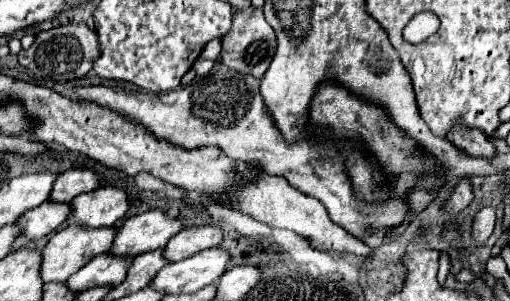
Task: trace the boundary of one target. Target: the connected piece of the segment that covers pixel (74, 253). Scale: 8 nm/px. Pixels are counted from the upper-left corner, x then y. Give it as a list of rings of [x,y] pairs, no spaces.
[[[60,228],[52,234],[48,244],[42,248],[42,266],[40,266],[40,278],[44,284],[48,282],[66,282],[70,274],[78,272],[88,260],[92,260],[98,254],[108,252],[112,244],[116,228]]]

